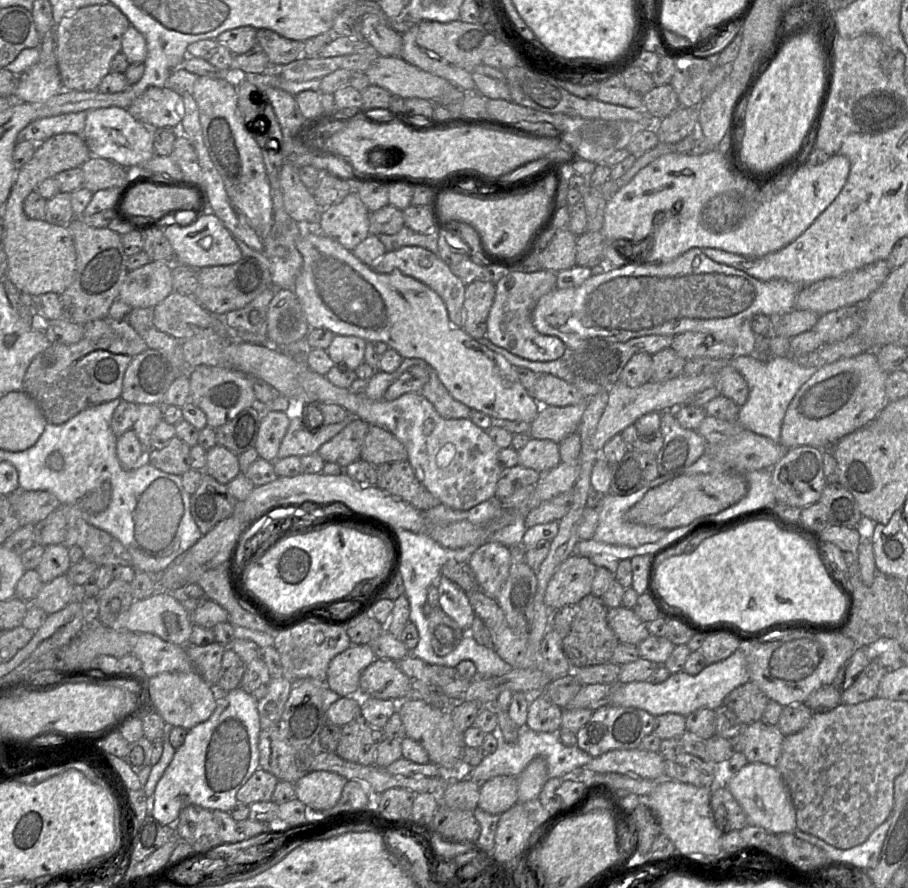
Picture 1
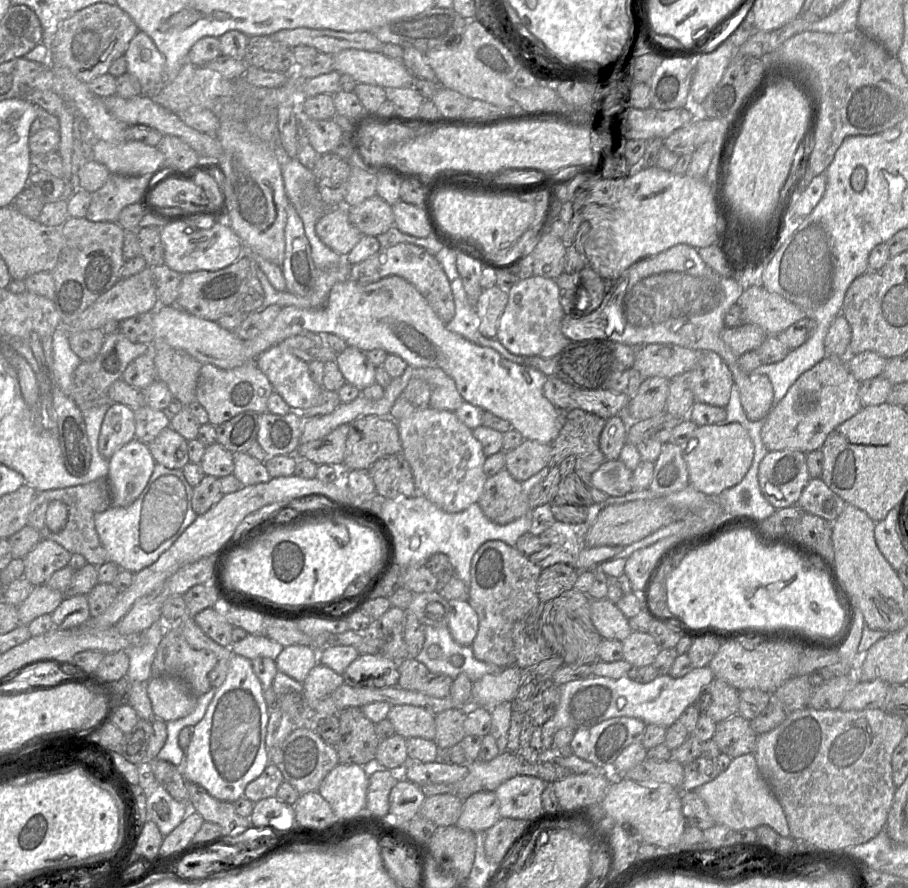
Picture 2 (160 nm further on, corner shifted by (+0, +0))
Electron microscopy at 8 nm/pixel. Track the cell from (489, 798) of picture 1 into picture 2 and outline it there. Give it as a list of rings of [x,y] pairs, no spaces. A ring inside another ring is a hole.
[[[493,791],[474,793],[463,801],[456,826],[473,833],[485,832],[500,819],[499,802]]]

